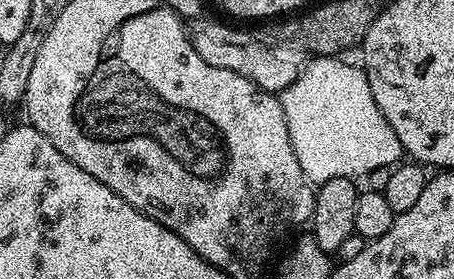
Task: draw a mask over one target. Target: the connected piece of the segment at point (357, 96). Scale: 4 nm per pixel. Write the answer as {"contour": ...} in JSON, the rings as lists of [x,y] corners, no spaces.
{"contour":[[[315,56],[308,59],[299,69],[299,77],[287,85],[279,96],[279,104],[283,108],[289,130],[289,142],[293,146],[293,154],[297,154],[297,166],[301,166],[304,180],[315,186],[342,176],[365,178],[378,167],[391,168],[398,165],[405,156],[401,138],[397,138],[393,126],[387,124],[387,119],[373,98],[366,71],[359,66],[354,68],[343,59],[347,58]]]}

